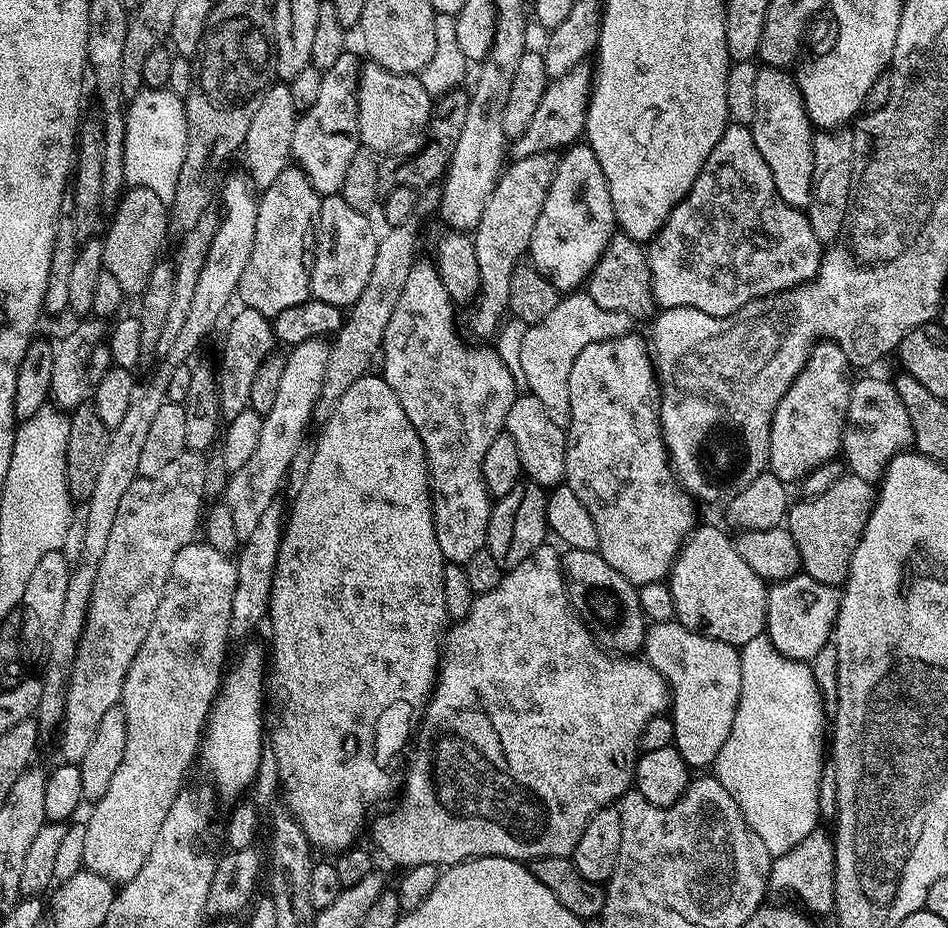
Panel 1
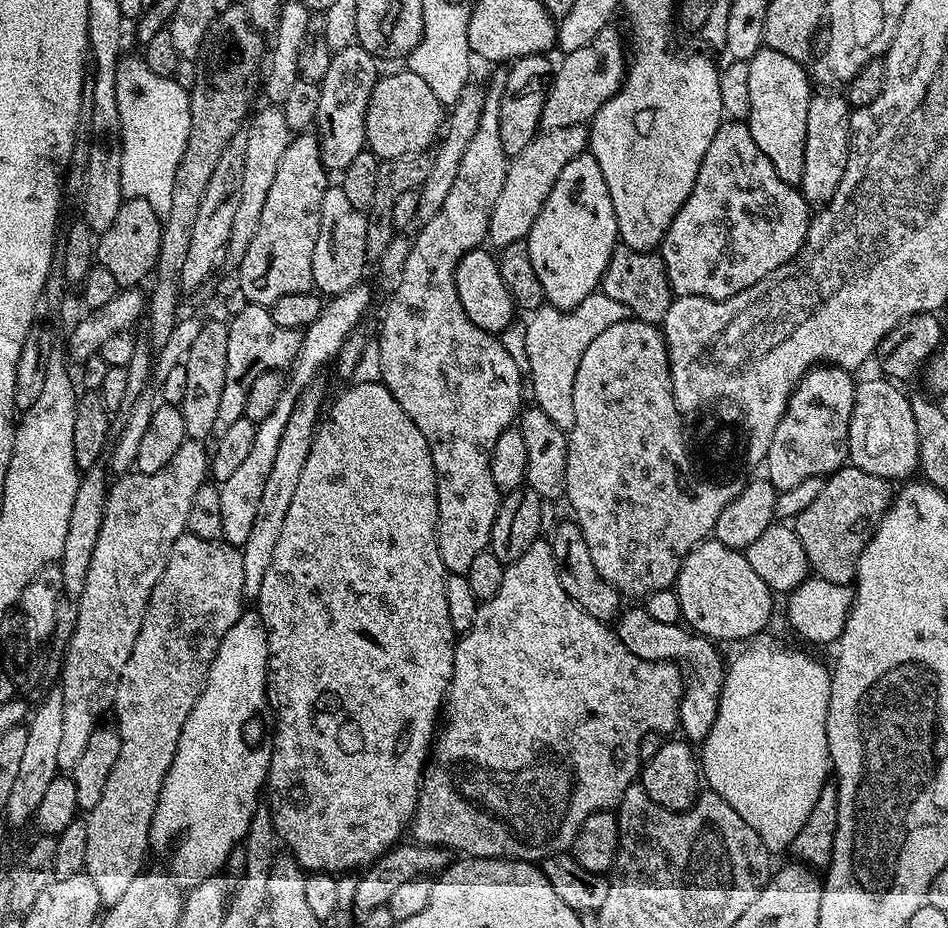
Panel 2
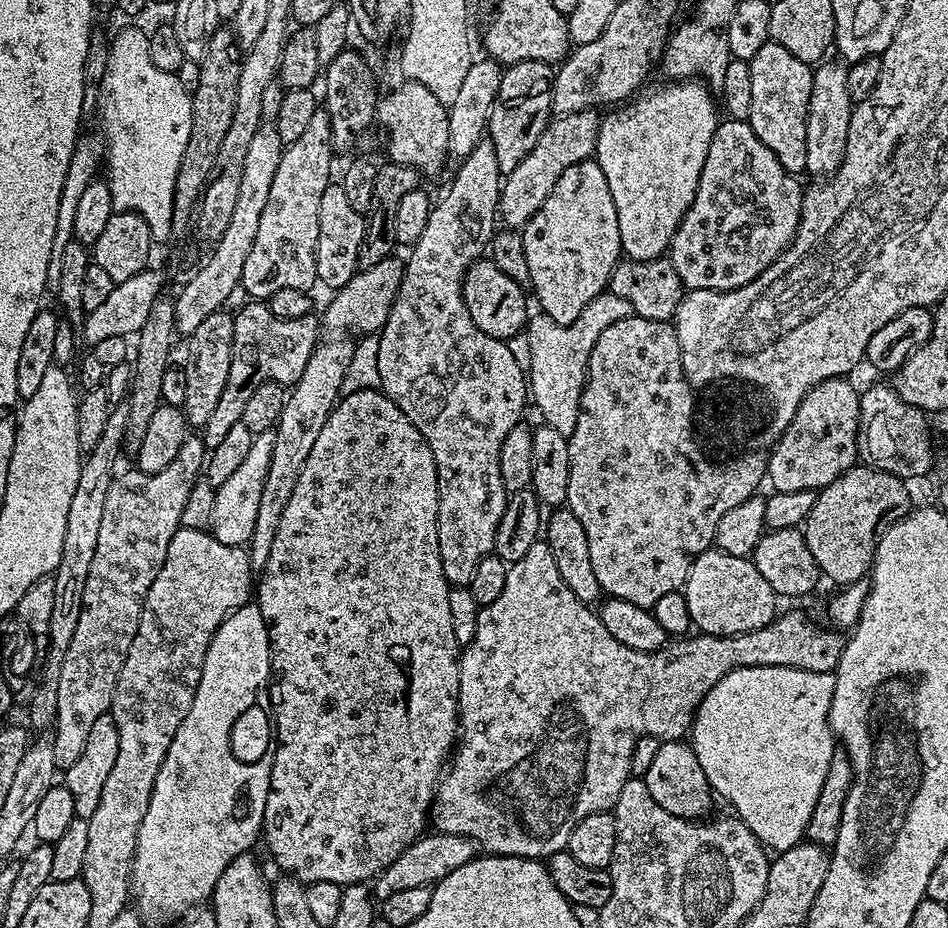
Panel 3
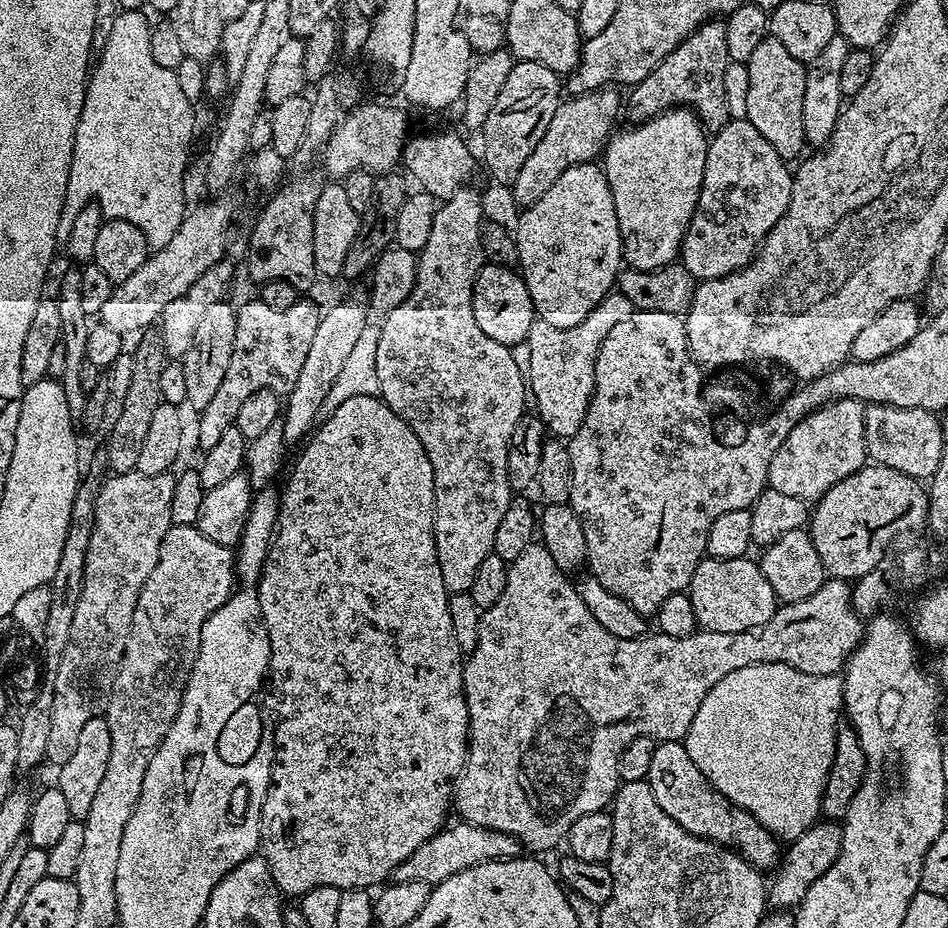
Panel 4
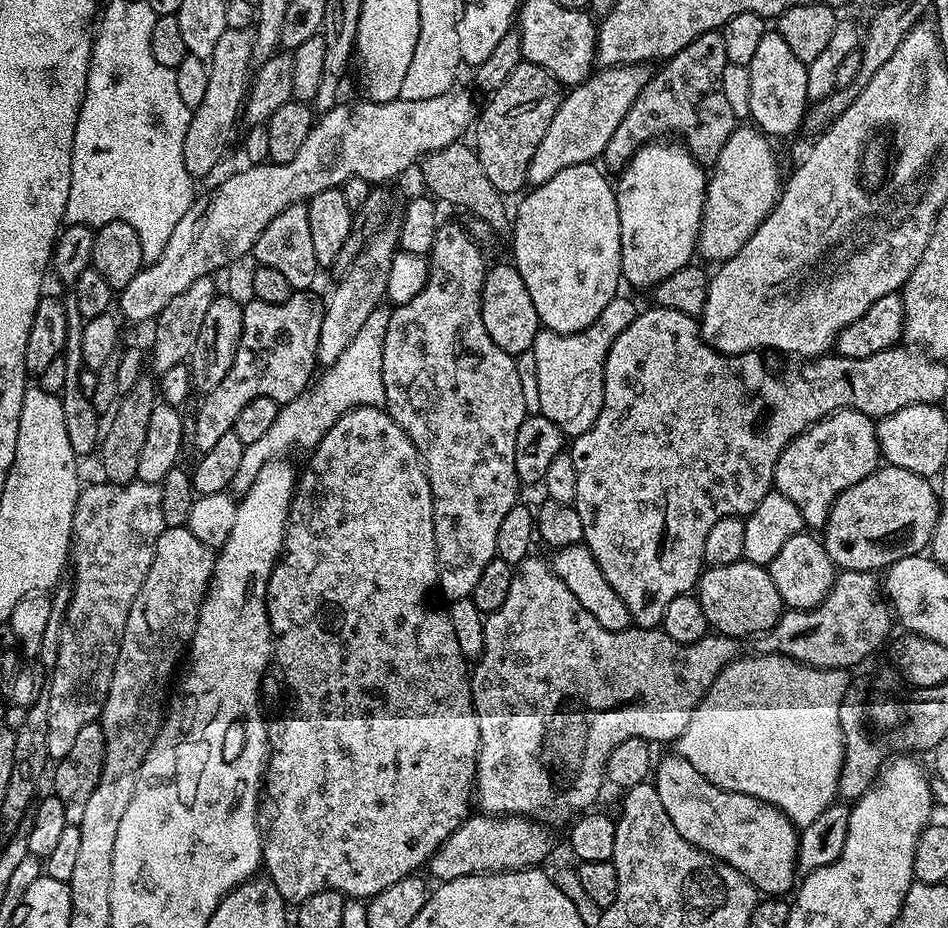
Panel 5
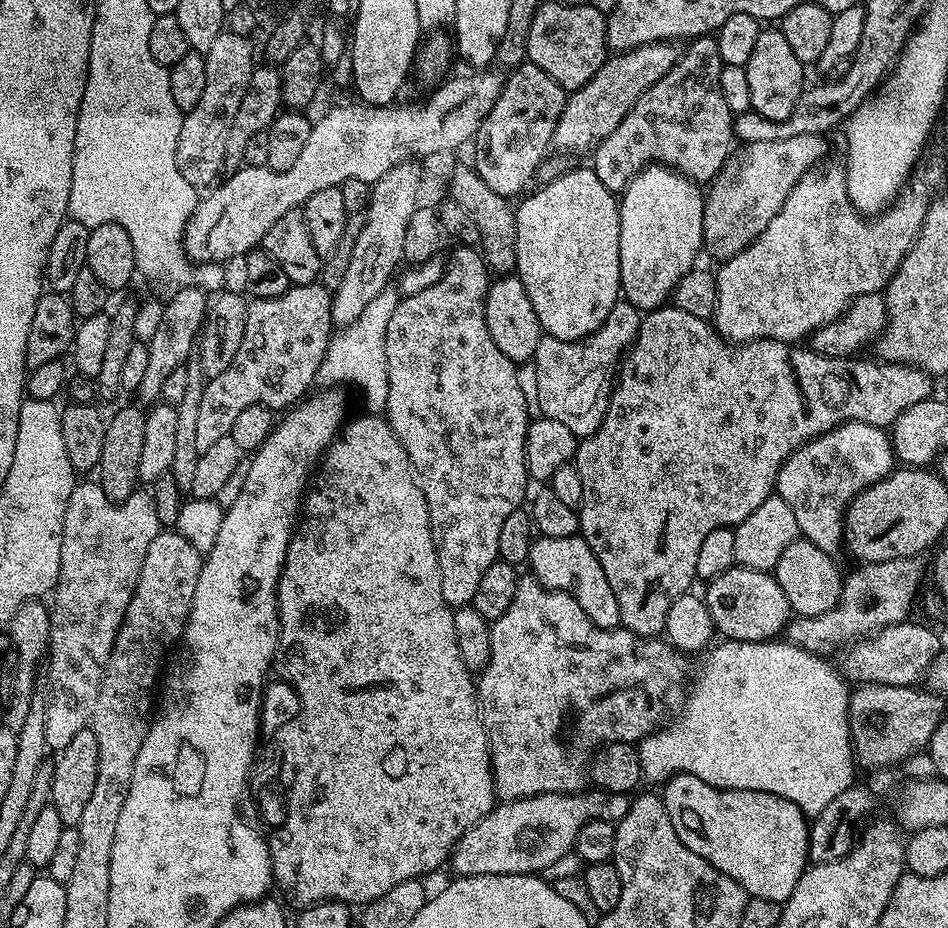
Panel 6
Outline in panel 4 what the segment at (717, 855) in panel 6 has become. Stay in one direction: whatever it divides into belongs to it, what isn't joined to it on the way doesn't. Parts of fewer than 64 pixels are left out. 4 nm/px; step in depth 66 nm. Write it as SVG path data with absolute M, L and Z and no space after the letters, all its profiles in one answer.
M661 740L657 743L647 782L650 790L654 790L654 798L658 798L658 806L662 806L662 810L666 810L666 814L670 814L670 818L682 826L682 830L739 852L747 864L753 864L761 870L777 867L777 837L767 832L758 818L754 818L754 814L732 804L713 784L709 784L702 770L694 766L694 758L690 758L681 741Z

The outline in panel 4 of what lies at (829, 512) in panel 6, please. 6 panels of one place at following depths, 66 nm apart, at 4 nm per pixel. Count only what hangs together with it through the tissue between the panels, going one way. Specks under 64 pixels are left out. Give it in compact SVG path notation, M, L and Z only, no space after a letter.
M832 400L814 410L806 418L802 418L792 427L790 434L786 434L786 442L778 446L778 454L770 461L770 474L768 487L782 490L782 494L794 494L794 498L802 498L805 502L821 500L842 478L857 472L864 467L868 460L868 447L866 446L866 430L864 429L865 405L858 400Z

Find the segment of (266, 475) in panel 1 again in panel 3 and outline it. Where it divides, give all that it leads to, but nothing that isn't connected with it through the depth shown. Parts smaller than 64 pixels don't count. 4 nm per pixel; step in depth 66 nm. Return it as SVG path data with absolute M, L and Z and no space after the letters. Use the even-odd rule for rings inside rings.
M390 255L375 266L361 268L356 271L354 278L346 282L346 286L335 289L332 301L322 316L322 324L329 328L332 334L376 334L384 327L386 318L390 318L390 310L394 306L396 296L400 293L404 278L403 259L396 260L395 255ZM275 431L255 433L250 454L246 454L242 466L238 466L237 472L226 478L226 482L222 482L222 486L216 489L210 531L212 536L225 546L245 547L254 534L254 521L258 519L258 502L262 498L262 486L266 486L266 470L270 470L270 454L275 437Z

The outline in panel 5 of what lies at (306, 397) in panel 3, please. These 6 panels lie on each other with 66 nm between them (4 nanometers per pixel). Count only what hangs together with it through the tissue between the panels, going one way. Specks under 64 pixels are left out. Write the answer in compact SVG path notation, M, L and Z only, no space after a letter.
M385 226L370 238L370 242L354 258L354 266L346 270L346 274L335 281L336 289L329 294L324 304L324 317L322 318L322 334L318 336L317 361L327 366L338 362L338 357L350 342L354 342L354 334L362 330L362 325L374 310L381 307L382 301L388 292L388 279L390 278L390 262L398 250L398 232L395 227Z

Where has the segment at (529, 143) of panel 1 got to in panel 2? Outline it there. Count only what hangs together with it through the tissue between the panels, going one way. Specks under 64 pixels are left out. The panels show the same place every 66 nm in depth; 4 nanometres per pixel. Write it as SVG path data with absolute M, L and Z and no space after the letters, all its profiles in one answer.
M615 26L604 28L593 40L586 42L586 46L581 46L579 50L567 53L563 57L564 61L555 65L554 75L546 89L542 106L541 129L558 130L562 126L587 125L592 117L598 114L600 107L610 98L614 98L614 94L624 84L626 71L626 40L622 32L621 36Z

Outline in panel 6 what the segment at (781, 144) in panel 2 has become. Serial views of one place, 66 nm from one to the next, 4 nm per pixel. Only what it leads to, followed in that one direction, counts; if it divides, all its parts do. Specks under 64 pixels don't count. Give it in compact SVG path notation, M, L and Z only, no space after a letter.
M765 27L758 34L758 42L754 51L750 53L750 62L744 67L746 70L746 83L750 86L751 111L762 114L771 120L785 120L790 118L794 106L800 95L804 93L805 65L794 55L794 49L781 34L779 27Z

